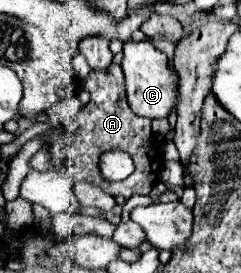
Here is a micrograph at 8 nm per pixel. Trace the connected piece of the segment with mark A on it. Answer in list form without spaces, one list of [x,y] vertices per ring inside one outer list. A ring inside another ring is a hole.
[[[112,64],[106,72],[92,72],[84,80],[84,90],[92,94],[90,102],[78,112],[78,116],[72,120],[72,124],[66,128],[70,140],[60,138],[50,150],[50,166],[58,172],[68,172],[74,182],[86,180],[94,186],[100,186],[110,196],[124,196],[130,198],[132,194],[150,194],[162,160],[160,152],[156,156],[156,148],[152,146],[152,130],[150,130],[150,118],[142,118],[132,112],[132,108],[126,102],[124,92],[124,74],[122,68]],[[106,150],[124,150],[134,160],[134,172],[122,180],[122,182],[110,182],[100,174],[100,156]]]

